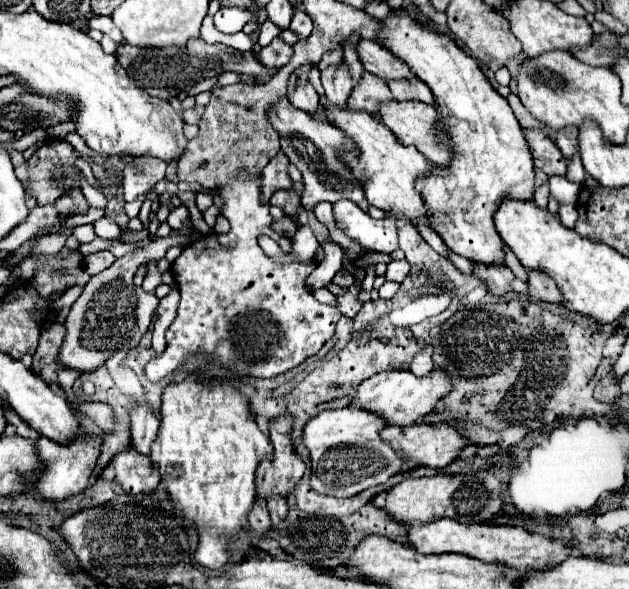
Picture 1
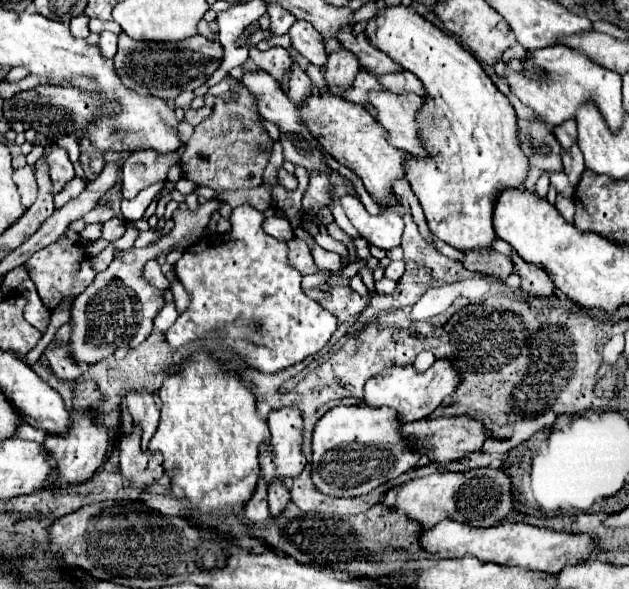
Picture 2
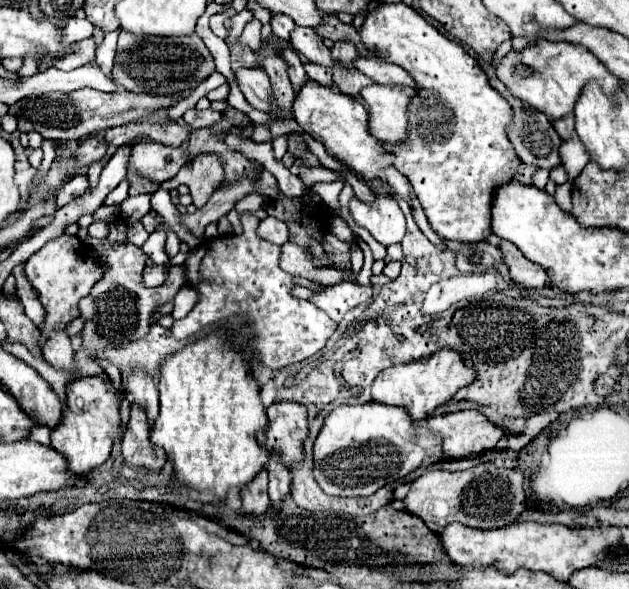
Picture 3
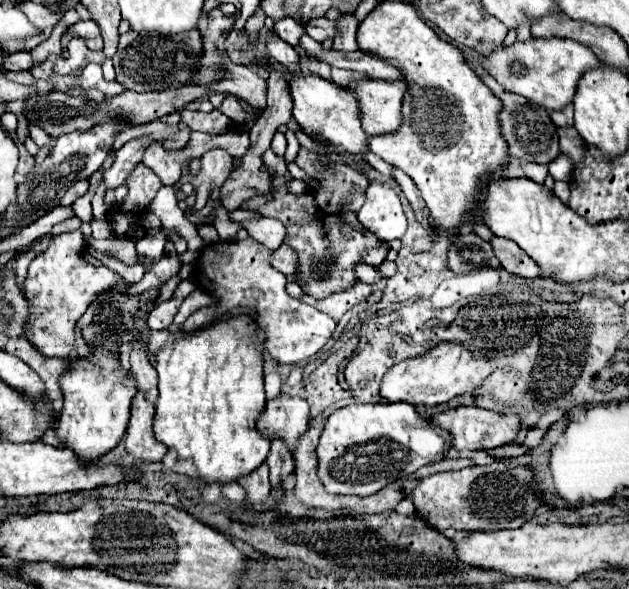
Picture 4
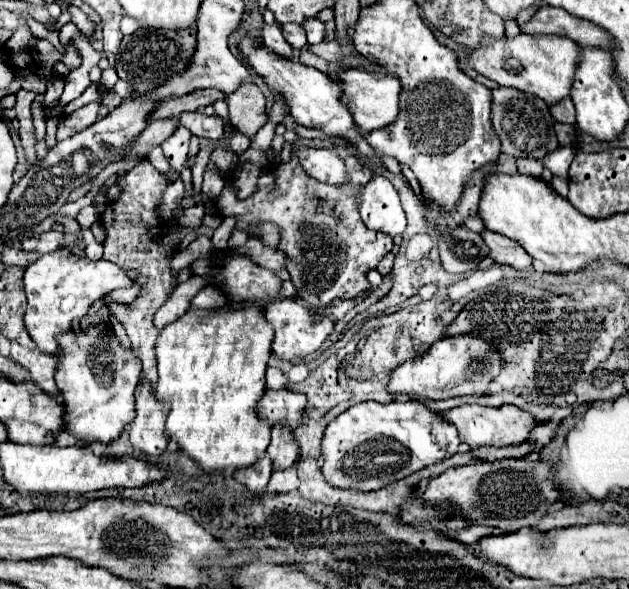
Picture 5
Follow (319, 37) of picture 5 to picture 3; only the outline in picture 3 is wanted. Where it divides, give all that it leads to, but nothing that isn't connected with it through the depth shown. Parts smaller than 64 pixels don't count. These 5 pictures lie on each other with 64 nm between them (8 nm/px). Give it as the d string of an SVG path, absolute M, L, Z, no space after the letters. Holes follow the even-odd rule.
M330 16L328 20L324 20L324 28L314 28L314 32L322 38L330 38L330 40L352 40L358 46L358 52L364 56L374 56L372 52L368 52L364 48L364 44L360 42L360 36L356 32L356 28L352 24L344 24L340 22L336 16Z

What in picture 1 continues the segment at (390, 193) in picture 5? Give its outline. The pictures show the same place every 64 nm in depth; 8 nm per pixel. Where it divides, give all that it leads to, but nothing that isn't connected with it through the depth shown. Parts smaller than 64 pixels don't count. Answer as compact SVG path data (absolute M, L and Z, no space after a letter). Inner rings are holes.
M340 200L334 204L334 218L346 226L346 234L362 244L368 252L390 254L398 248L398 226L394 216L382 220L370 218L358 204Z

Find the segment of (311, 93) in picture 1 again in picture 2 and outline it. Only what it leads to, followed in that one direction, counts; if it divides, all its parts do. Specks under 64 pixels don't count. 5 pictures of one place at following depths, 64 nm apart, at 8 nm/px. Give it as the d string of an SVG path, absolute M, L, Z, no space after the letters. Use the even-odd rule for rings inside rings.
M294 60L292 68L290 68L290 82L288 82L288 98L294 104L302 104L306 100L306 96L312 92L312 84L310 78L306 76L306 72L298 66L298 62Z

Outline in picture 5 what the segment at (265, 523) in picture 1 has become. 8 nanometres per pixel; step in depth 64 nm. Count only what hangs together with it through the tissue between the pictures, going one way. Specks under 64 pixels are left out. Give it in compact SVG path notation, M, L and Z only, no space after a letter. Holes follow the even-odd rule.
M264 456L256 464L252 464L252 468L240 468L240 472L234 472L234 478L240 484L244 484L250 492L262 496L266 492L270 474L272 474L272 462L268 460L268 456Z

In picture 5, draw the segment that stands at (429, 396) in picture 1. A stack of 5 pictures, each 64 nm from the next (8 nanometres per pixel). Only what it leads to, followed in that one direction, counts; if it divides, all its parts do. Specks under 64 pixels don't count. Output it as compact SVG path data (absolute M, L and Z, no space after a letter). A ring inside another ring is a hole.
M472 334L444 336L438 342L434 342L426 354L400 364L392 372L388 392L394 396L408 394L430 400L446 400L452 396L466 396L466 394L484 394L490 380L494 380L500 374L500 368L502 368L500 350L490 342Z

